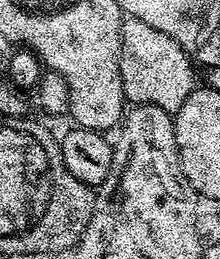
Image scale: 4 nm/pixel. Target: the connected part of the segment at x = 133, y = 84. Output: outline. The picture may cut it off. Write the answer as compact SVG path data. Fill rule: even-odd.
M125 16L121 22L123 34L123 50L119 70L123 74L123 90L125 99L130 105L150 104L159 106L159 110L176 114L179 106L191 98L194 88L198 87L199 76L193 73L194 61L175 42L175 38L167 38L167 34L155 30L155 26L147 26L143 18Z

